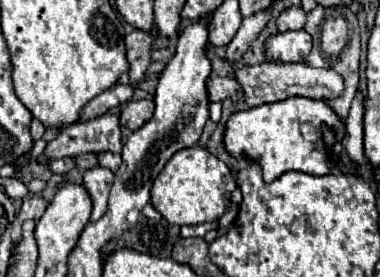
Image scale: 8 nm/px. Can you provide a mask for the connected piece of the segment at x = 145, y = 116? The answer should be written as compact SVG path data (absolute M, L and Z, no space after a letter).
M130 100L120 114L120 124L130 128L130 130L138 130L140 126L144 126L154 114L154 100Z

